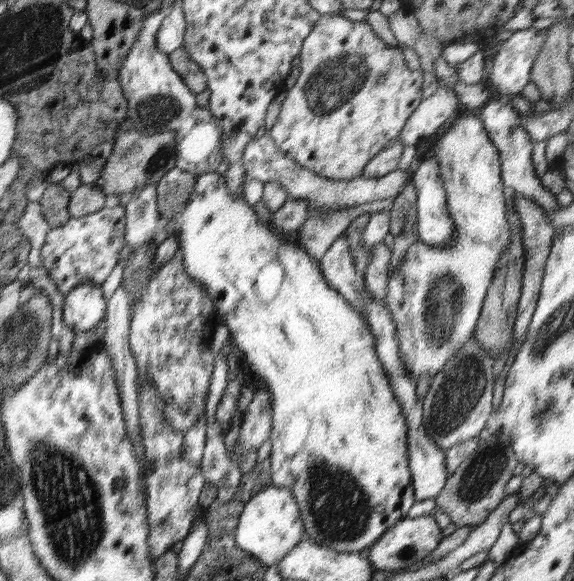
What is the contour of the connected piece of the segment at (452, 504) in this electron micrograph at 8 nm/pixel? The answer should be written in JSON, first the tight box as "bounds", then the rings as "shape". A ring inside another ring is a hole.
{"bounds":[435,432,518,528],"shape":[[[500,432],[484,441],[448,476],[443,490],[435,498],[436,507],[444,511],[457,528],[468,525],[480,525],[507,496],[506,484],[514,475],[518,461],[508,437]]]}

